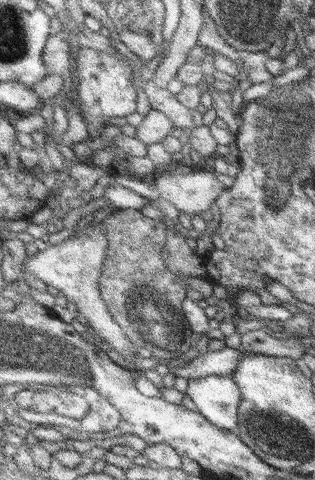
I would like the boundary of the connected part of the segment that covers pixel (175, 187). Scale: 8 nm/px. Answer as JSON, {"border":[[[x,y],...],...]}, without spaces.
{"border":[[[199,167],[191,169],[186,174],[174,174],[168,170],[160,174],[158,178],[152,179],[153,185],[148,185],[147,181],[133,179],[132,177],[125,176],[125,174],[114,171],[106,173],[106,176],[111,180],[111,184],[117,183],[123,186],[123,188],[129,188],[129,190],[137,192],[139,196],[144,196],[148,200],[160,200],[161,198],[167,200],[179,212],[183,212],[183,214],[191,217],[197,216],[201,212],[205,212],[205,210],[210,210],[217,196],[221,194],[221,191],[225,190],[215,174]]]}

